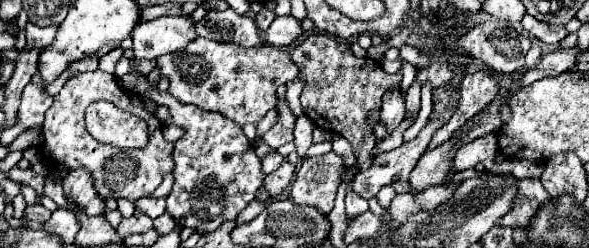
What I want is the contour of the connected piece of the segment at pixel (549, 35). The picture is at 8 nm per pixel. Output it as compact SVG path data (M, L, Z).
M523 16L521 26L525 32L529 32L533 38L545 42L545 44L557 44L567 36L565 26L551 26L551 24L543 24L539 20L535 20L533 16Z

